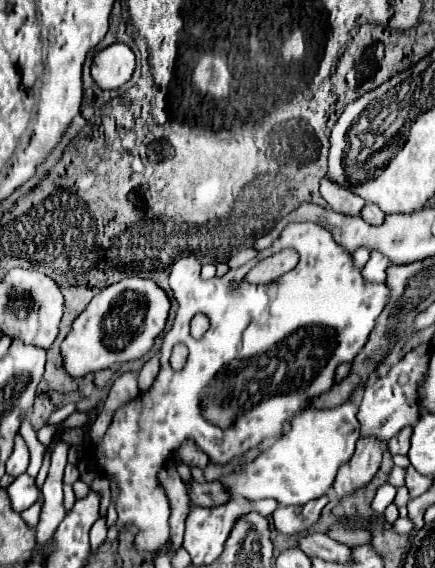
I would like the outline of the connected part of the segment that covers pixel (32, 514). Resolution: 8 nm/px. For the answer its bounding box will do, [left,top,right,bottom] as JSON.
[21,500,43,526]

